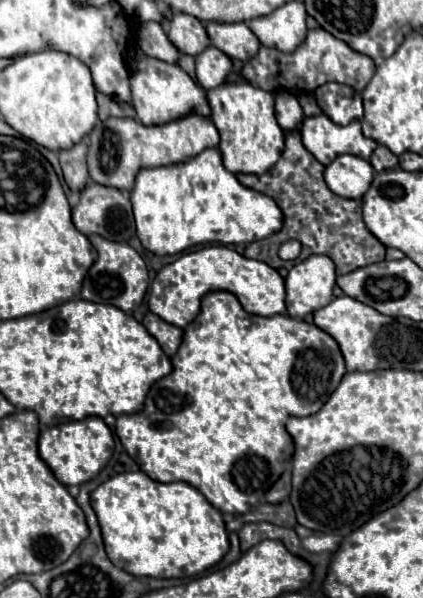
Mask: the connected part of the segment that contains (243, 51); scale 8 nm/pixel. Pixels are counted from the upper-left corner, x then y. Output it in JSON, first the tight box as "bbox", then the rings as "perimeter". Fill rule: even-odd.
{"bbox":[205,22,261,60],"perimeter":[[[207,22],[205,30],[211,38],[211,46],[225,52],[229,58],[235,60],[249,60],[257,54],[261,42],[259,38],[247,28],[245,22],[237,24],[219,24],[219,22]]]}

